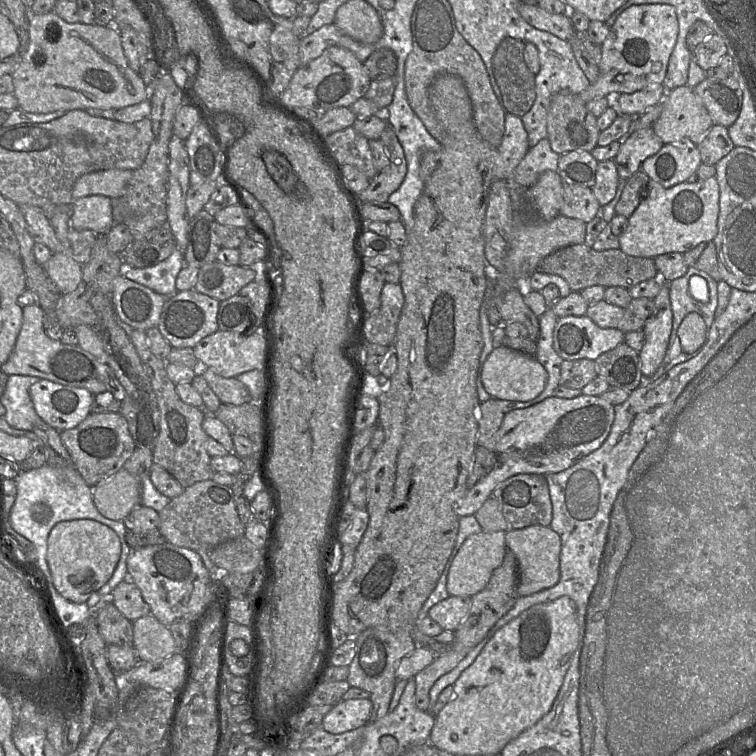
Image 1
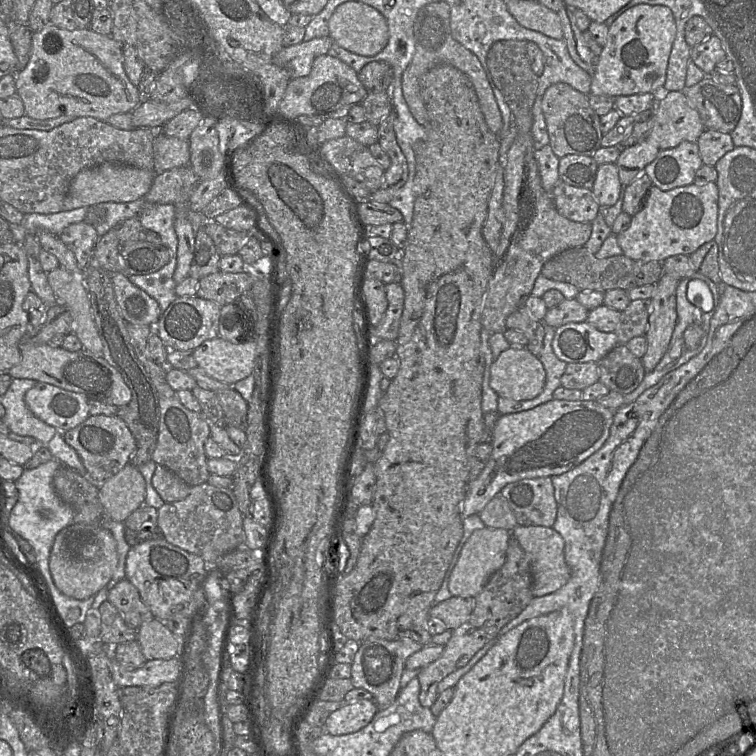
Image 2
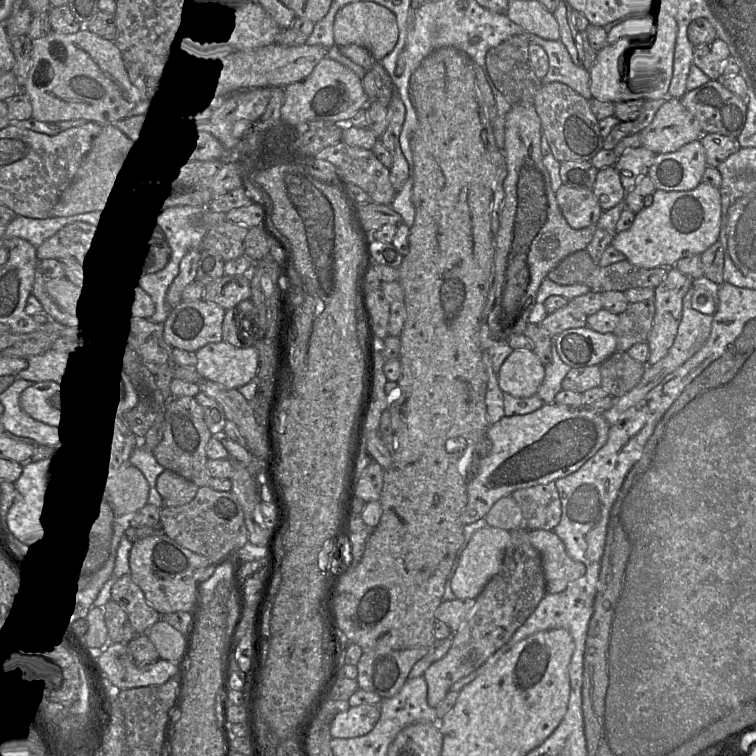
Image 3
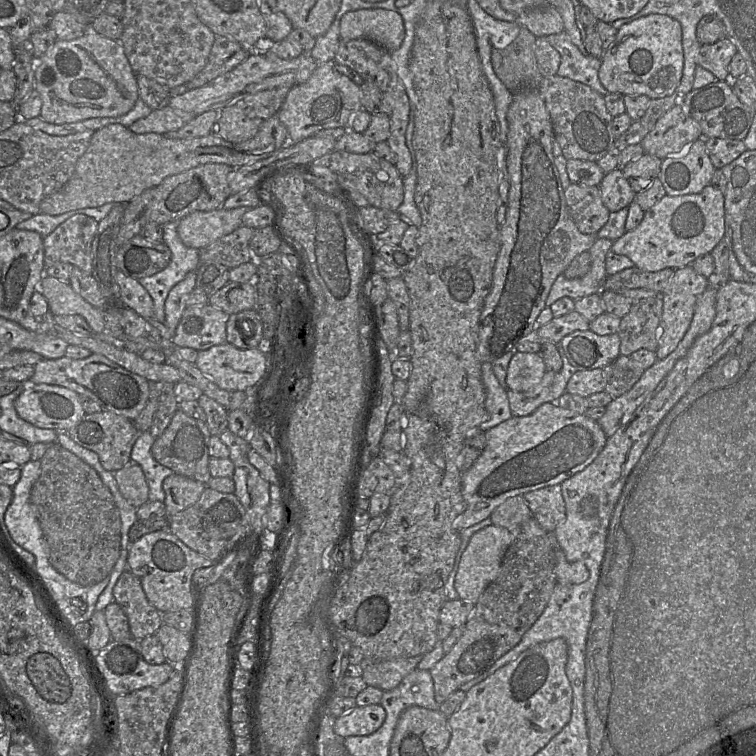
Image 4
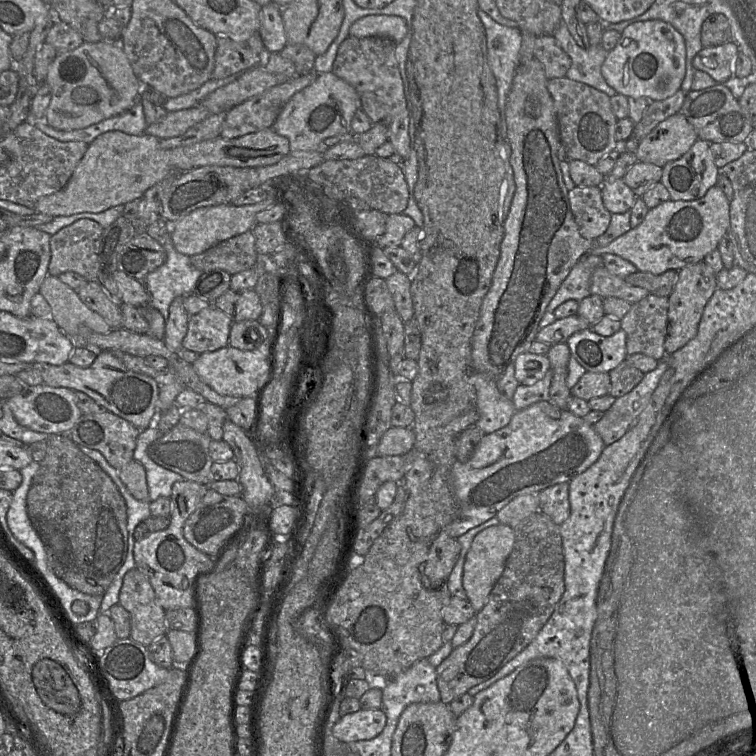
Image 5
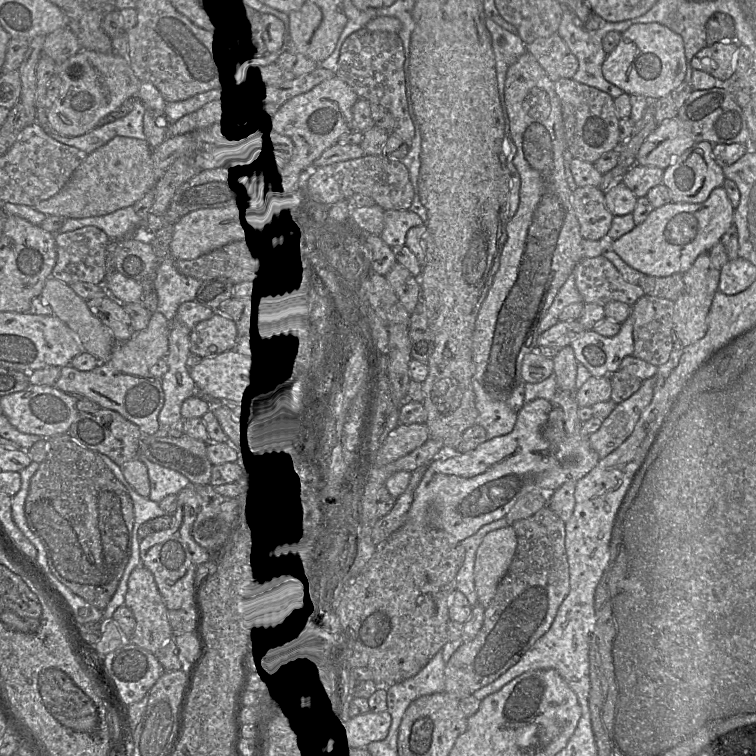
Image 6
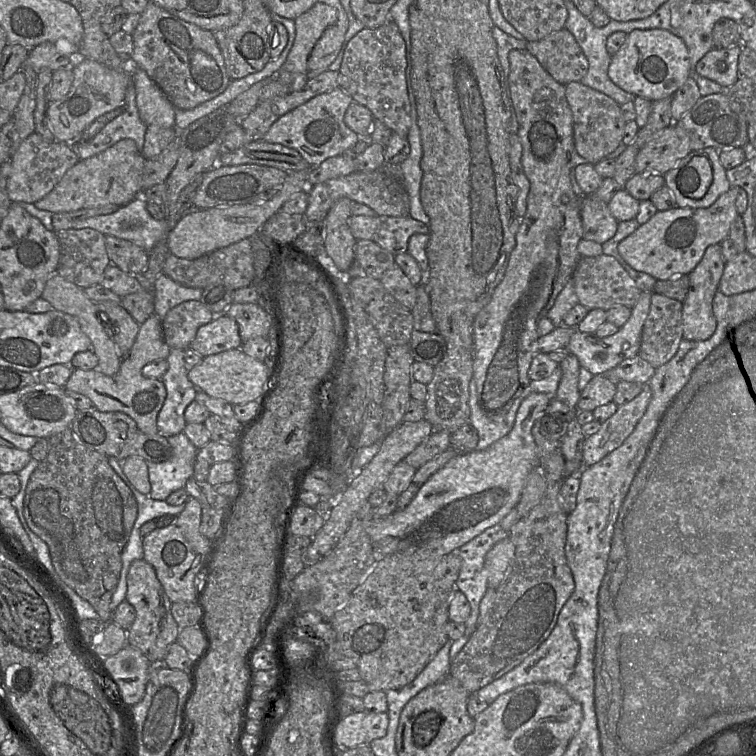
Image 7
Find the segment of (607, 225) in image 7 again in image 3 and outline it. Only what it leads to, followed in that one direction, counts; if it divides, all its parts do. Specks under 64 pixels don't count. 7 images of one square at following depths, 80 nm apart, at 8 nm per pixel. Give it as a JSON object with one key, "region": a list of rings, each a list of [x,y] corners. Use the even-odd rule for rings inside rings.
{"region":[[[562,184],[556,191],[560,210],[574,229],[596,225],[603,212],[591,189],[578,189]]]}

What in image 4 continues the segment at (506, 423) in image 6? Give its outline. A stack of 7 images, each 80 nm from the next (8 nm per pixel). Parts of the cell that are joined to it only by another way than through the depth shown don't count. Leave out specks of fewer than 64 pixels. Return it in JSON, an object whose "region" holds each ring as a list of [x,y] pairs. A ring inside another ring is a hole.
{"region":[[[490,362],[481,364],[481,375],[486,391],[485,408],[488,413],[488,419],[481,423],[479,428],[482,431],[487,431],[510,419],[513,415],[507,396],[508,389],[500,385]]]}

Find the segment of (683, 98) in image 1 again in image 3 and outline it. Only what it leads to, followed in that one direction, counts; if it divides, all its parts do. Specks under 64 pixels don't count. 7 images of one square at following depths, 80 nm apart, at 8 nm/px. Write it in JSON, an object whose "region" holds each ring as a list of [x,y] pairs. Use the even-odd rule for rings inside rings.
{"region":[[[668,96],[657,112],[652,123],[641,133],[642,146],[656,154],[677,151],[685,144],[700,139],[703,131],[698,120],[689,112],[682,103],[681,98]]]}

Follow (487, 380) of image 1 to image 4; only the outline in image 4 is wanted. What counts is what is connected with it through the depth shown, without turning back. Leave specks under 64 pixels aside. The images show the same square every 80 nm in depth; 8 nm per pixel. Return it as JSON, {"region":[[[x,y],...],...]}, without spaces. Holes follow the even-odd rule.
{"region":[[[514,352],[507,369],[507,389],[523,392],[537,385],[547,371],[540,353]]]}

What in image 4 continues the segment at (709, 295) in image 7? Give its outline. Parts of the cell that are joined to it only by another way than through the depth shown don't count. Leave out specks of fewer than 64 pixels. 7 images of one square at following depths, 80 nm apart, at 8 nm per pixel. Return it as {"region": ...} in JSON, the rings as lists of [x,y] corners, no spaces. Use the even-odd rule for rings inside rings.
{"region":[[[692,266],[674,269],[666,288],[660,294],[663,299],[663,311],[658,348],[655,352],[658,360],[667,357],[682,340],[692,321],[696,302],[709,285],[709,280],[697,273]]]}

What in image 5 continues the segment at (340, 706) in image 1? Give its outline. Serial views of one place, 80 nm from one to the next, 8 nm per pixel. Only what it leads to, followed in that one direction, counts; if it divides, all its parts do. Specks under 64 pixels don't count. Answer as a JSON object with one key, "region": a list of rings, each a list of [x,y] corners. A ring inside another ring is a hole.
{"region":[[[360,709],[342,716],[333,727],[333,735],[346,743],[371,740],[377,737],[386,725],[387,717],[382,709]]]}

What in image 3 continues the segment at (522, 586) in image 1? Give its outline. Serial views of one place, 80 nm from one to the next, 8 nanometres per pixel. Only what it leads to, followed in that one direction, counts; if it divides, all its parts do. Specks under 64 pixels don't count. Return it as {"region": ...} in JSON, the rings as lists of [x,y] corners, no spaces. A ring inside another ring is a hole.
{"region":[[[529,529],[529,538],[541,556],[547,594],[562,592],[570,582],[585,574],[585,565],[567,554],[564,543],[553,530]]]}

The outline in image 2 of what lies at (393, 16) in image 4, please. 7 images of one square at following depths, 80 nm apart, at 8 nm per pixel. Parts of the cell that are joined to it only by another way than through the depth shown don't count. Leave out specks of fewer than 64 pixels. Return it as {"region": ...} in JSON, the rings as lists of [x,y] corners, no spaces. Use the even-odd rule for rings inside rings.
{"region":[[[361,1],[340,4],[329,20],[329,36],[342,48],[363,56],[375,56],[387,45],[386,18]]]}

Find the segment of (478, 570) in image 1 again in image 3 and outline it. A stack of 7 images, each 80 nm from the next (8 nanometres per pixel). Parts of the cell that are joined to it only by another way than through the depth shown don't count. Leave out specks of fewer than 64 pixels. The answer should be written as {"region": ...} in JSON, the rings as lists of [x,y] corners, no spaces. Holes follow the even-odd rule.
{"region":[[[486,526],[472,535],[451,580],[451,589],[457,599],[476,599],[490,579],[498,573],[510,542],[510,534],[507,530]]]}

